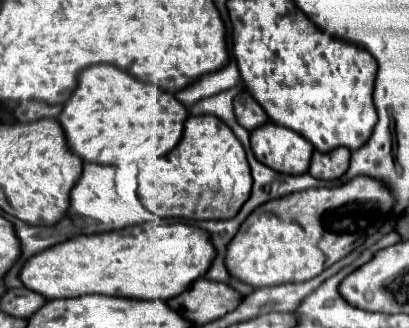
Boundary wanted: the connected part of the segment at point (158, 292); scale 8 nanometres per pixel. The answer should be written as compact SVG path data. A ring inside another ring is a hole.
M142 223L126 227L124 231L110 231L104 235L82 235L68 239L48 251L28 259L20 279L22 283L44 295L46 299L80 297L90 293L160 299L168 301L184 293L190 283L204 277L216 257L210 233L186 223Z

